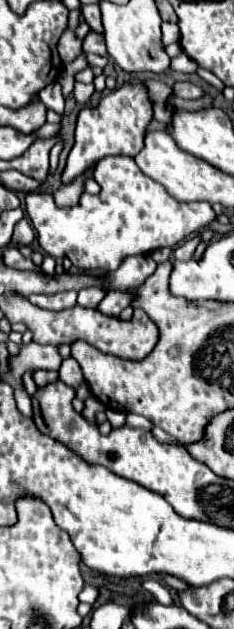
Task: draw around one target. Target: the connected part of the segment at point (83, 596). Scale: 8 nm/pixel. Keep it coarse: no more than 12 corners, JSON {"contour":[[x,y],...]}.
{"contour":[[86,585],[80,601],[94,605],[100,597],[96,585]]}

